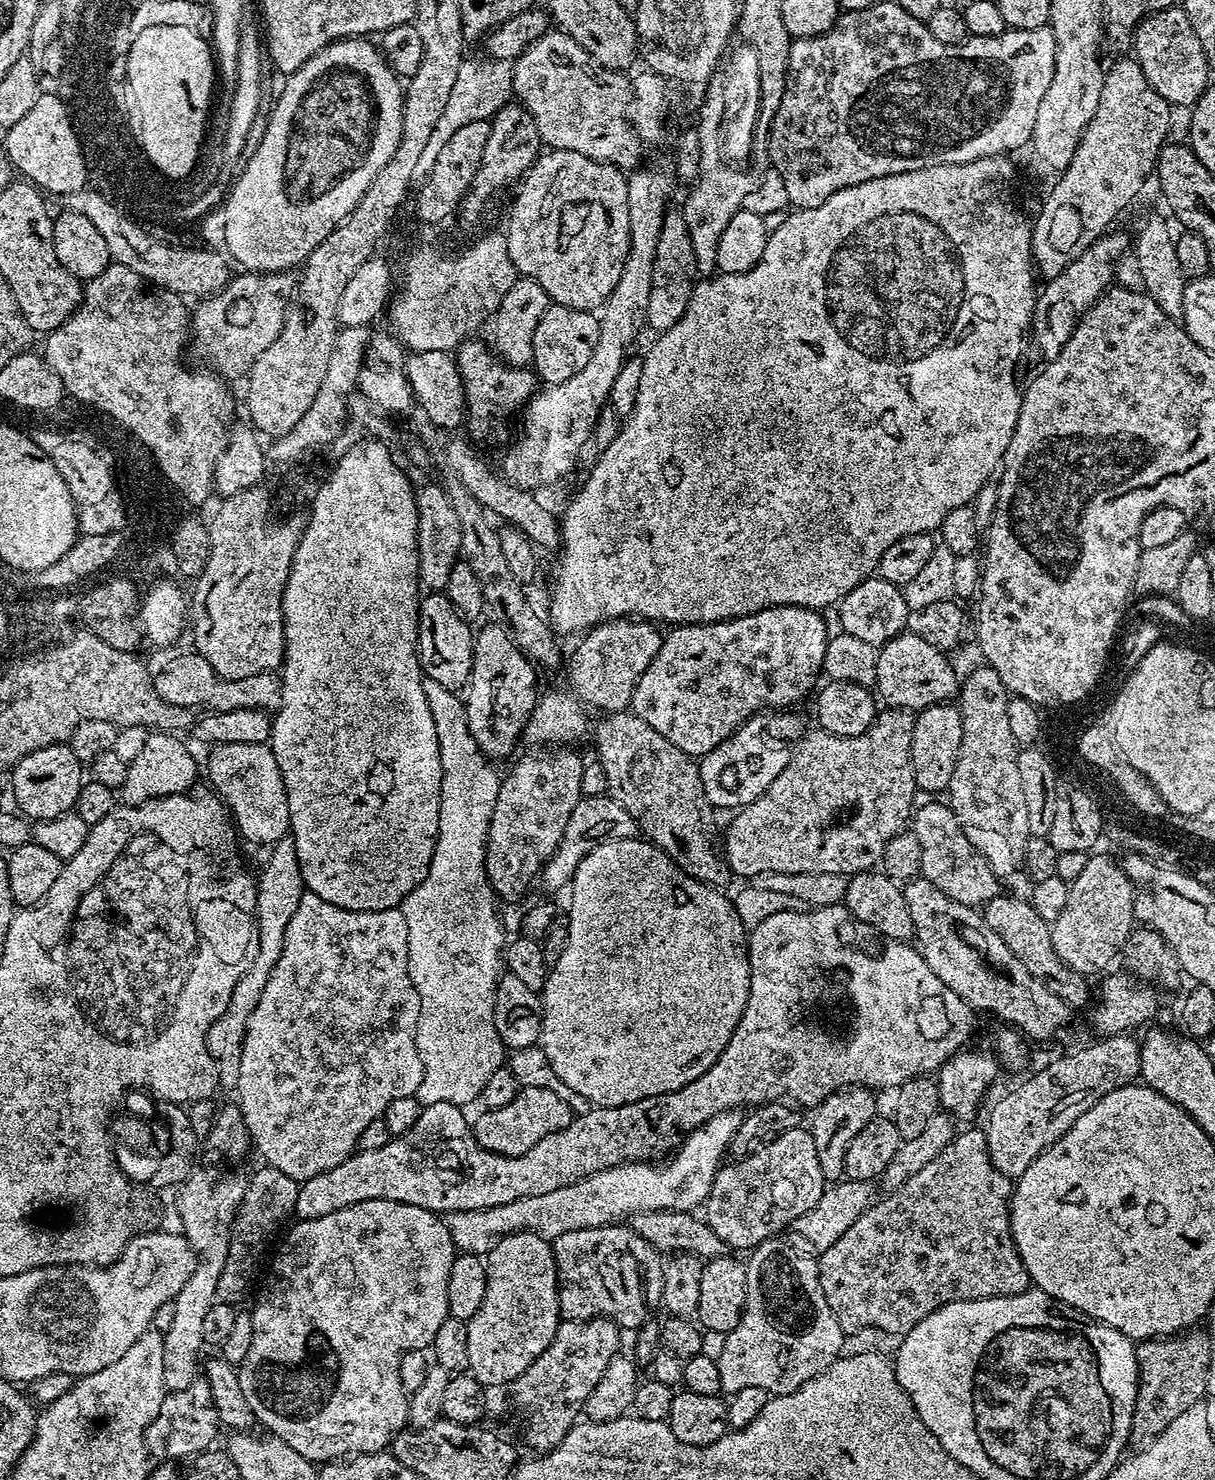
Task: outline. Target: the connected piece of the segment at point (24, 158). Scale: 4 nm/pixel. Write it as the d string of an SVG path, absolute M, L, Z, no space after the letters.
M41 94L38 102L34 102L34 107L18 122L14 122L14 126L7 128L5 136L8 137L2 140L2 146L10 154L10 162L16 167L17 173L28 179L25 181L44 190L57 188L60 194L77 192L89 187L88 158L84 151L84 145L80 139L80 133L76 130L73 115L67 103L59 95Z

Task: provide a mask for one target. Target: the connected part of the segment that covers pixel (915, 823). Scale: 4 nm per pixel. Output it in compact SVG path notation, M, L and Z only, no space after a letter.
M947 803L917 807L910 828L916 833L918 842L922 842L922 869L940 885L942 891L950 894L950 898L963 904L980 906L1001 895L1001 881L994 874L994 870L990 870L986 858L982 858L970 838L966 838L964 828Z

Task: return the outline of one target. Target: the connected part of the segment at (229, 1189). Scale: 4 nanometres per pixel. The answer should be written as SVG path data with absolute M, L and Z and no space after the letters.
M199 1168L192 1170L188 1179L179 1186L180 1197L176 1200L176 1208L180 1211L179 1227L188 1240L188 1245L196 1252L196 1269L186 1280L186 1286L178 1290L175 1300L172 1301L174 1318L170 1321L170 1326L162 1332L162 1382L165 1393L186 1390L190 1382L198 1379L202 1368L200 1348L205 1347L202 1325L206 1323L206 1313L210 1306L217 1303L218 1274L222 1274L222 1266L226 1266L236 1208L242 1202L248 1185L247 1179L236 1172L223 1173L218 1168Z

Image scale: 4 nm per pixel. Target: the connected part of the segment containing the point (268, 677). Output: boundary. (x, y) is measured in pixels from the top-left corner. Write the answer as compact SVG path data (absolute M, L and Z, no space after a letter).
M196 652L172 656L157 672L155 669L154 690L170 706L196 710L199 704L209 704L208 708L213 713L256 708L272 714L280 706L280 677L276 672L254 674L245 680L227 680L216 673L214 666L210 666L207 655L200 653L199 656Z

